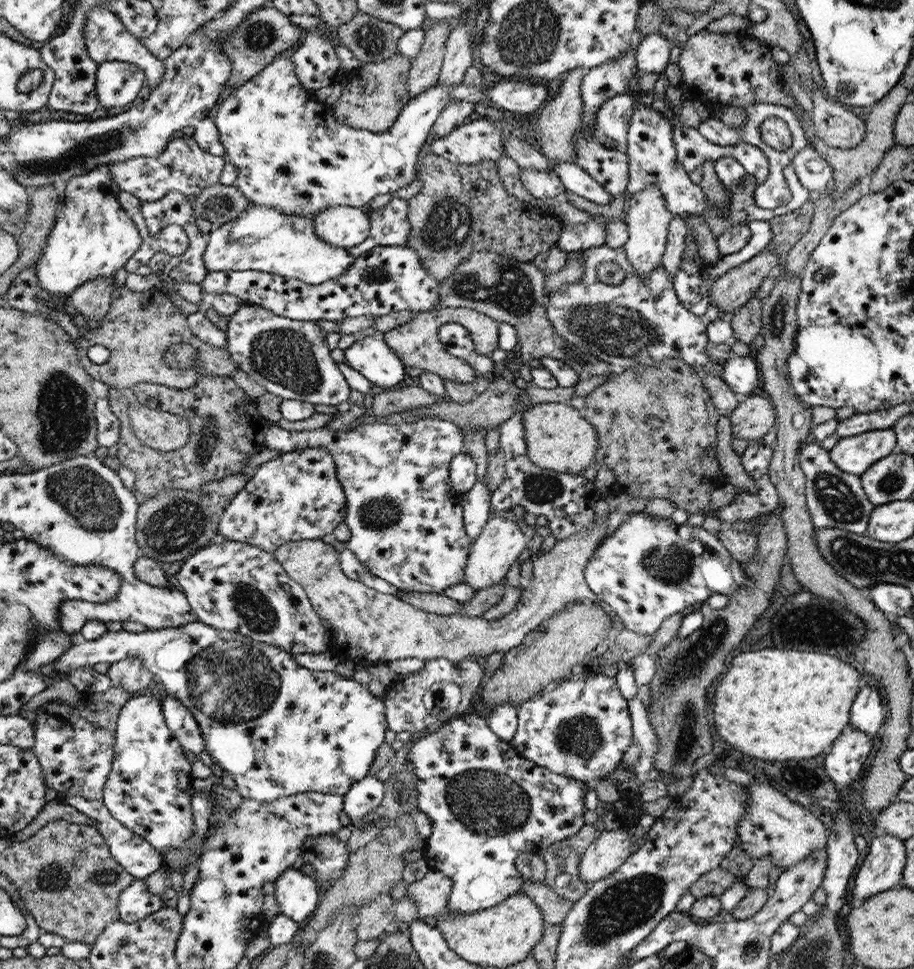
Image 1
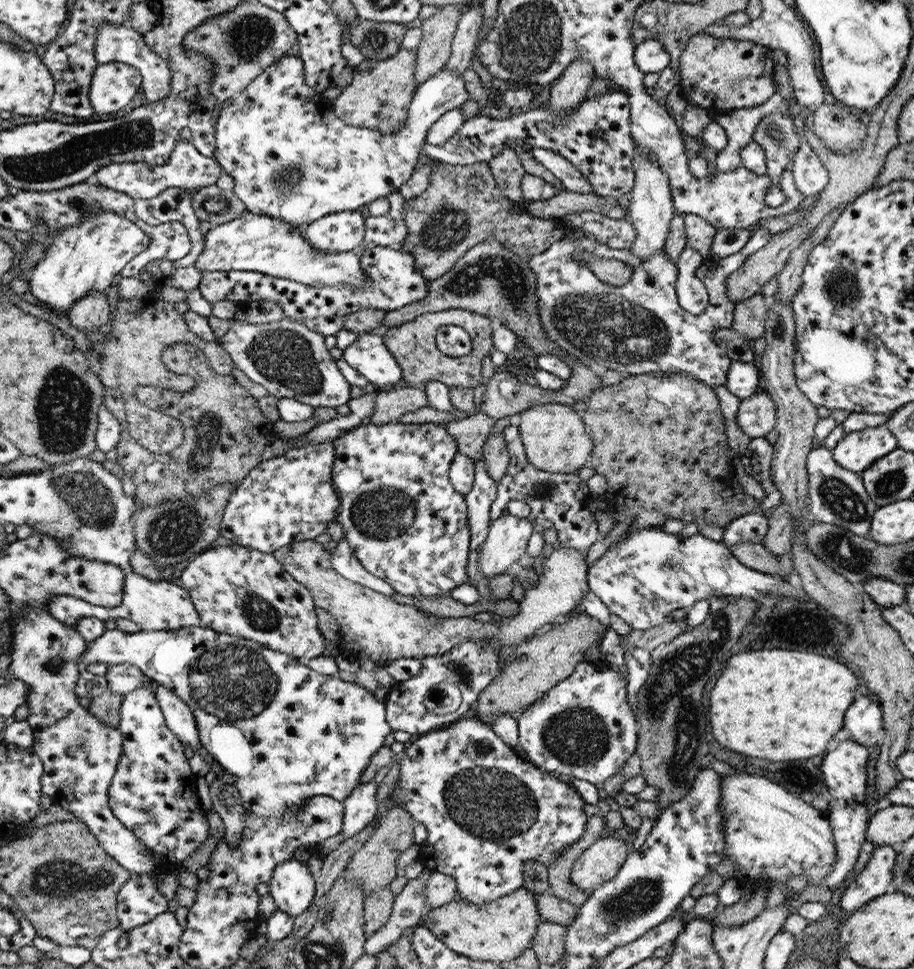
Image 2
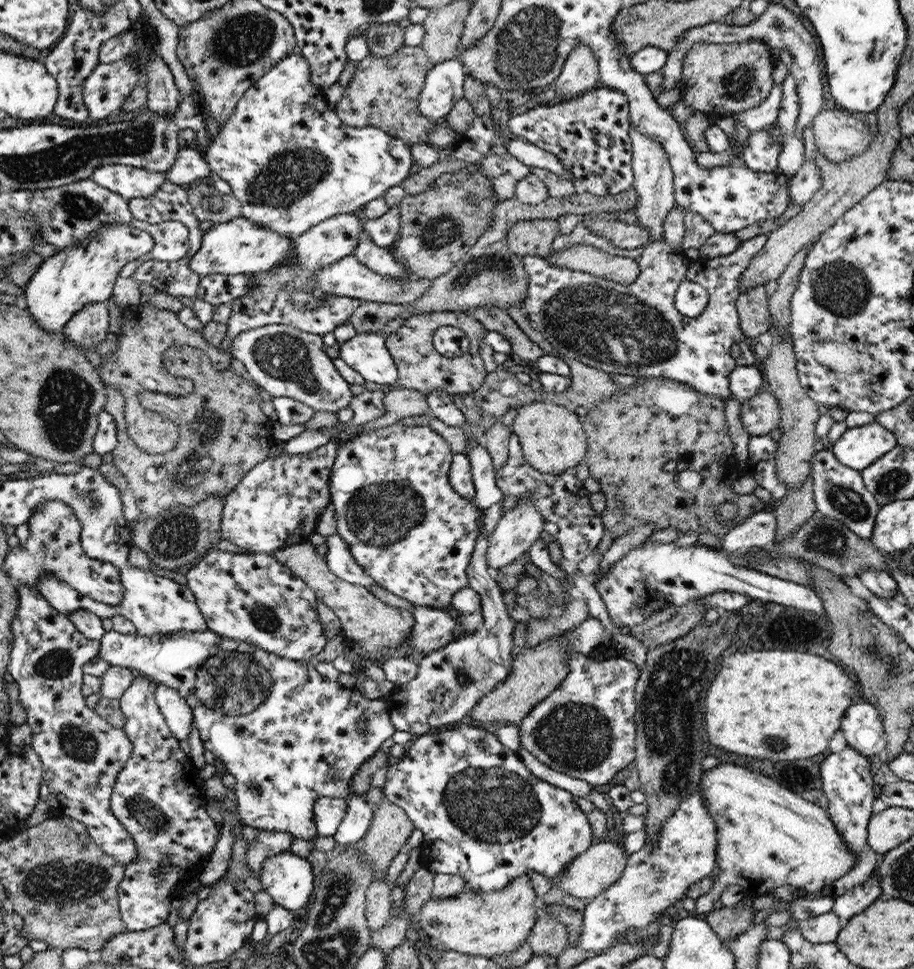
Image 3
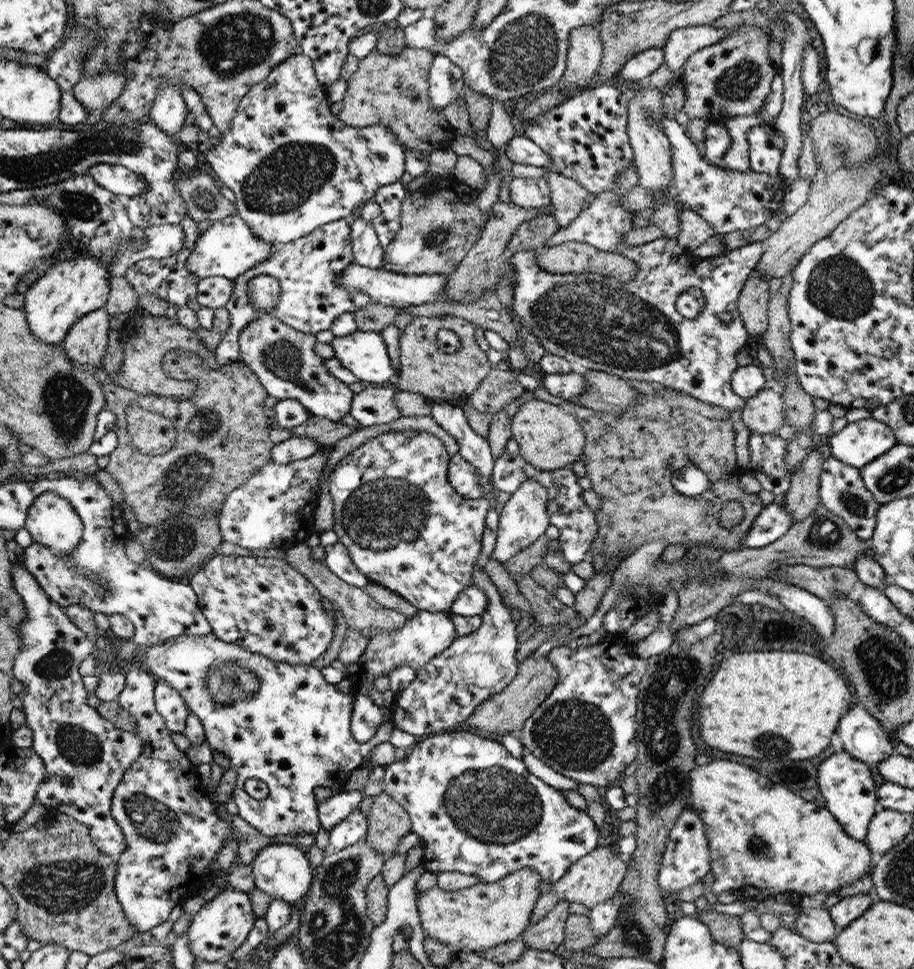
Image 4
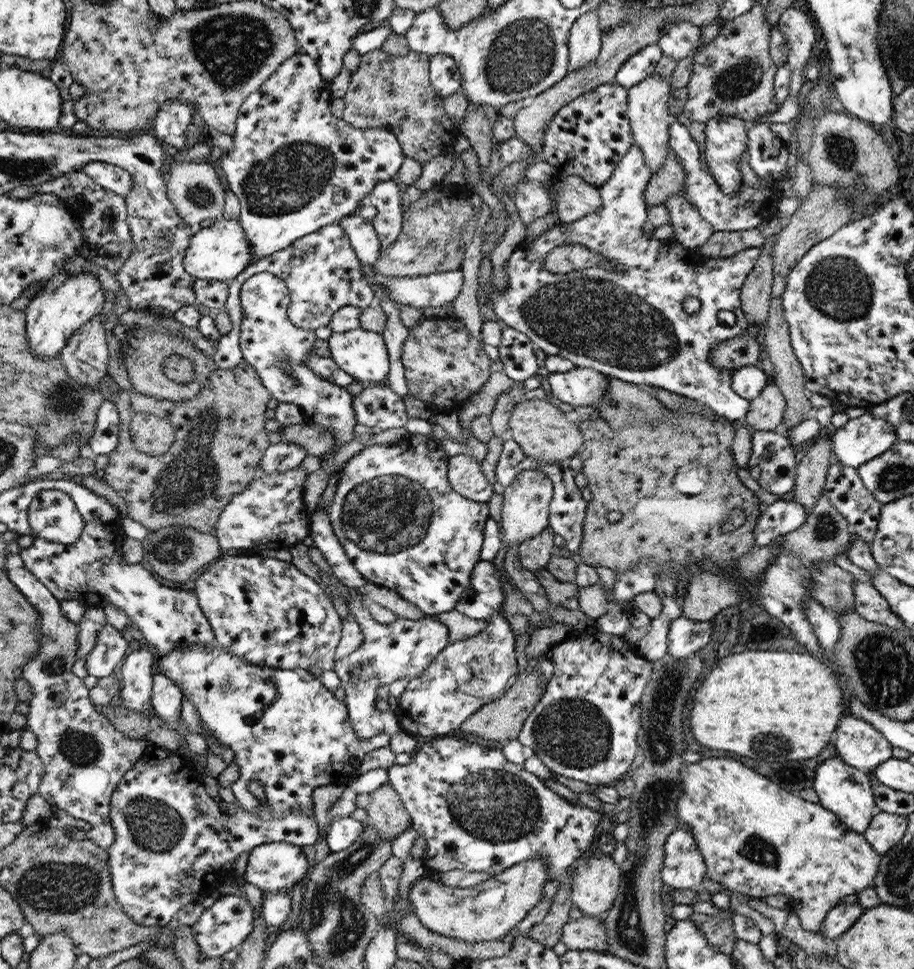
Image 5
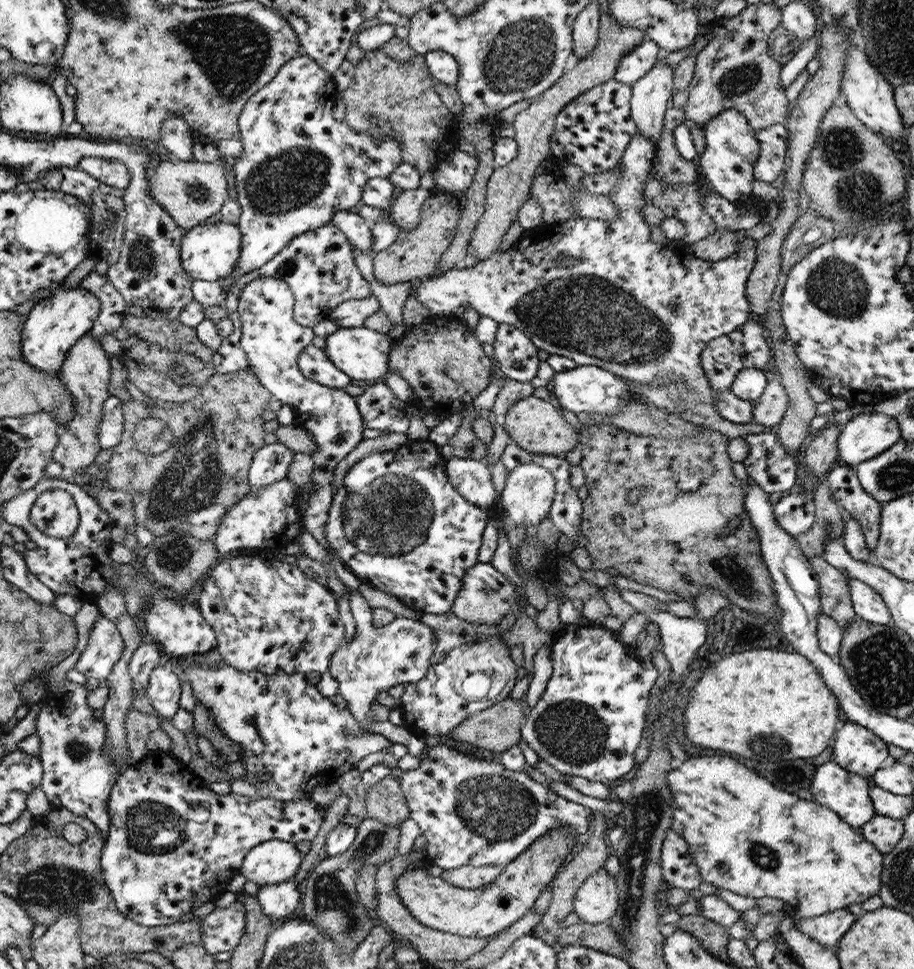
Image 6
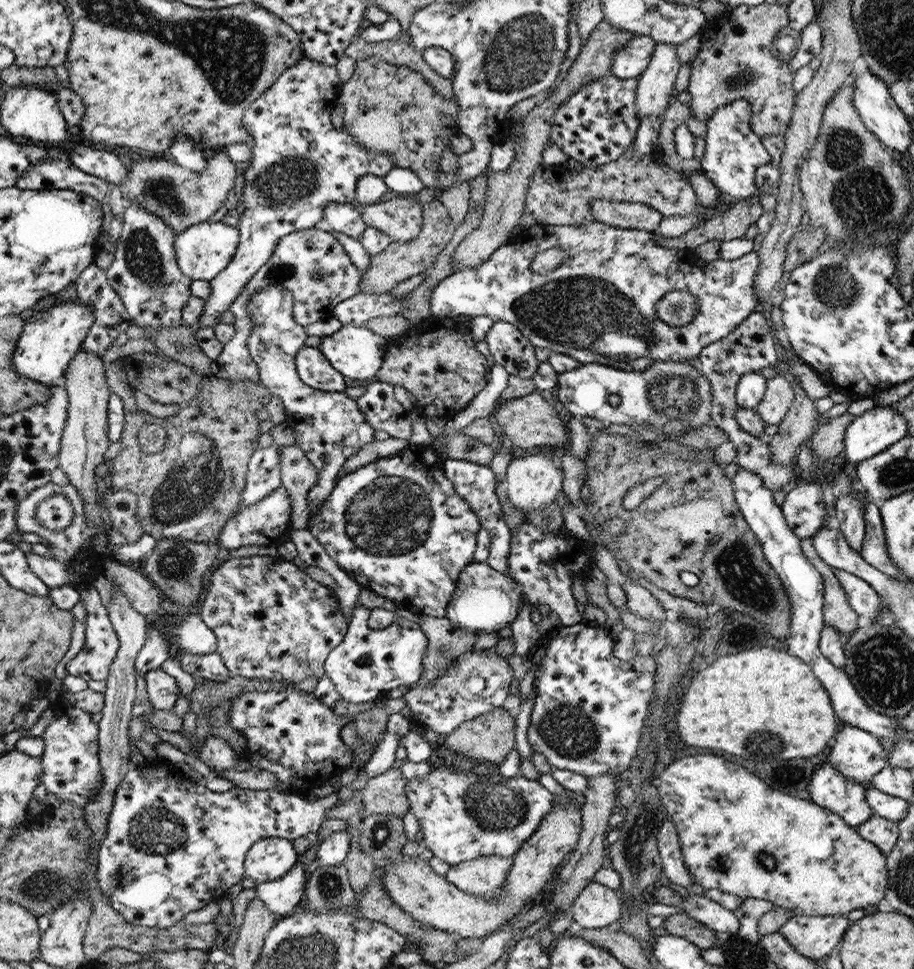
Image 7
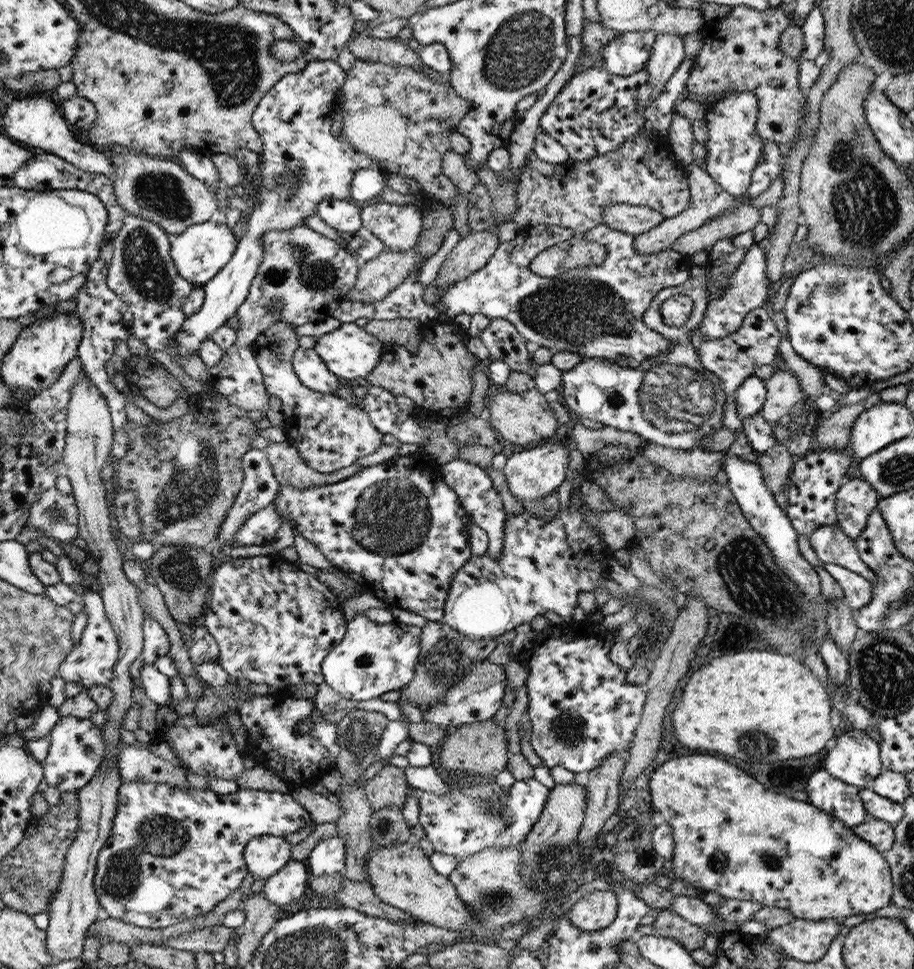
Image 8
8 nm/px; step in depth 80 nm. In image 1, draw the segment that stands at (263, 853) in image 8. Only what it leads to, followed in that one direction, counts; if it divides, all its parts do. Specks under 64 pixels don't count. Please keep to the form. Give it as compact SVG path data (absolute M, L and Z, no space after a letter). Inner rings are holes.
M294 867L287 868L275 880L275 890L274 897L280 905L280 912L298 924L308 918L319 903L314 878Z

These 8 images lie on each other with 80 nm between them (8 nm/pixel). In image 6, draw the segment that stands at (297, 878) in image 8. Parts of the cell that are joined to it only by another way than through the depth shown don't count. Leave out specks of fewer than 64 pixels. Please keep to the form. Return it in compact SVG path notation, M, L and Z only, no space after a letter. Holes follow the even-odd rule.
M294 876L280 884L259 887L255 898L262 912L277 925L299 912L302 898L301 885L296 883Z

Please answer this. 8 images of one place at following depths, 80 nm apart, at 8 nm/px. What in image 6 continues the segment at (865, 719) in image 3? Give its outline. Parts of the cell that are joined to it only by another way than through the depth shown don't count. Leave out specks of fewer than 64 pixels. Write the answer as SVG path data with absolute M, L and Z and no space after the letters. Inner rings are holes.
M847 721L836 732L832 761L850 773L873 776L889 756L887 743L855 722Z

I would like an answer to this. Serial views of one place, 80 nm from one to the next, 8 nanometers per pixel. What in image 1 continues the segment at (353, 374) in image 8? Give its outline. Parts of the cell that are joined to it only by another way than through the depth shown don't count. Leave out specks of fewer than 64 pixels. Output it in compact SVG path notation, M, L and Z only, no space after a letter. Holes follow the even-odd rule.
M381 336L356 339L344 352L345 363L361 372L373 386L403 385L406 368L395 350Z

